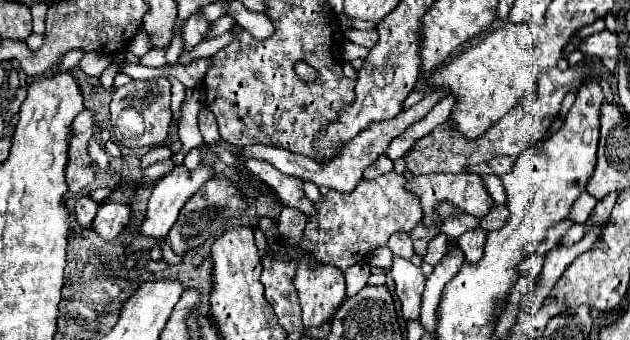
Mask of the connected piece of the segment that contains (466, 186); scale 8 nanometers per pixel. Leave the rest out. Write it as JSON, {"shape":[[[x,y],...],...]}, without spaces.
{"shape":[[[434,173],[434,175],[420,175],[420,177],[412,177],[412,181],[406,183],[406,189],[420,197],[422,209],[424,209],[422,223],[426,223],[426,225],[430,225],[430,223],[434,223],[438,219],[438,213],[434,209],[438,201],[450,201],[456,207],[464,209],[468,215],[474,215],[474,217],[480,217],[480,219],[484,215],[488,215],[490,207],[494,205],[494,199],[486,191],[482,177],[476,175],[476,173],[458,173],[458,175],[452,175],[452,173]]]}

